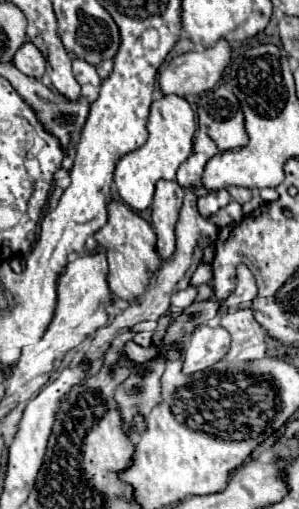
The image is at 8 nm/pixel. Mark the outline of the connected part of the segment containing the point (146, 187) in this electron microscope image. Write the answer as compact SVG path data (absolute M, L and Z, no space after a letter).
M162 96L152 102L150 116L148 116L148 140L142 148L126 154L120 158L114 170L114 182L118 188L120 198L136 212L146 210L152 204L154 184L158 180L176 180L178 166L192 154L194 146L194 132L196 132L196 116L190 104L180 96Z

